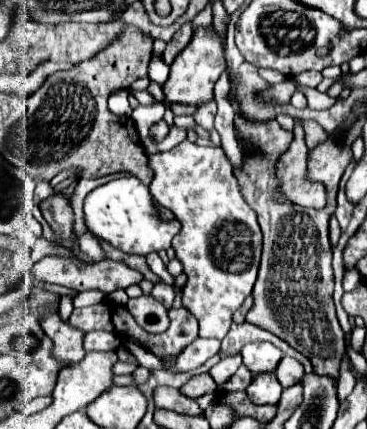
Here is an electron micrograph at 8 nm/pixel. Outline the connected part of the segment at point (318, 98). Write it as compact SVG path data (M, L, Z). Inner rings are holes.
M297 84L297 90L299 90L299 92L303 92L303 94L307 96L309 108L313 108L313 110L327 110L327 108L331 108L331 106L337 102L335 98L331 98L329 94L319 92L317 88L307 88L307 86Z

